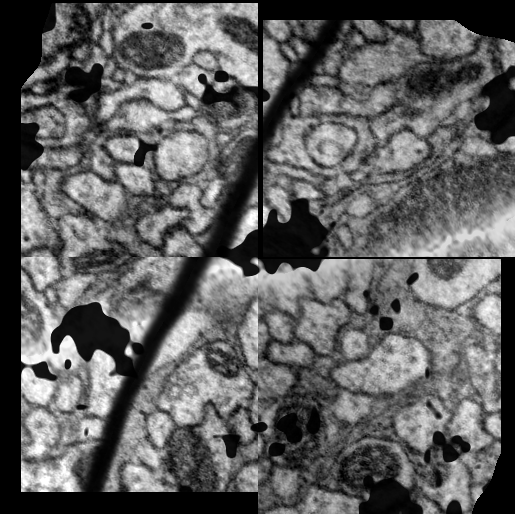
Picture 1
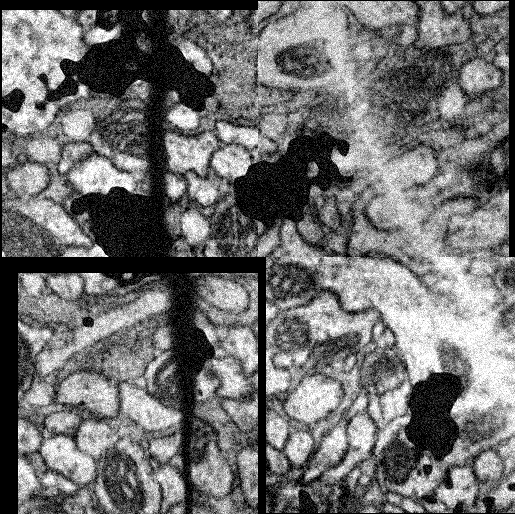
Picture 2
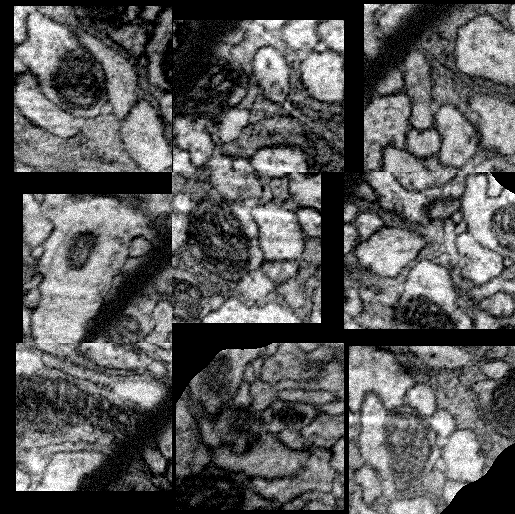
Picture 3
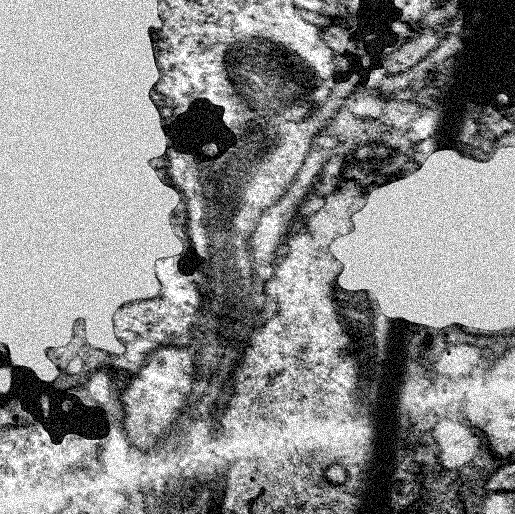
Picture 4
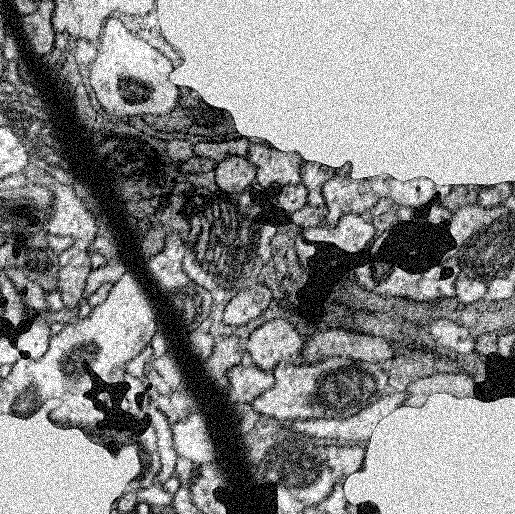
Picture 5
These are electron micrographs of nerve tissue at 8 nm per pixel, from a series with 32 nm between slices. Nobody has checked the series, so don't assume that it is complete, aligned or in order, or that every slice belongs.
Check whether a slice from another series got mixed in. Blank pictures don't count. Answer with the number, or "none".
4

